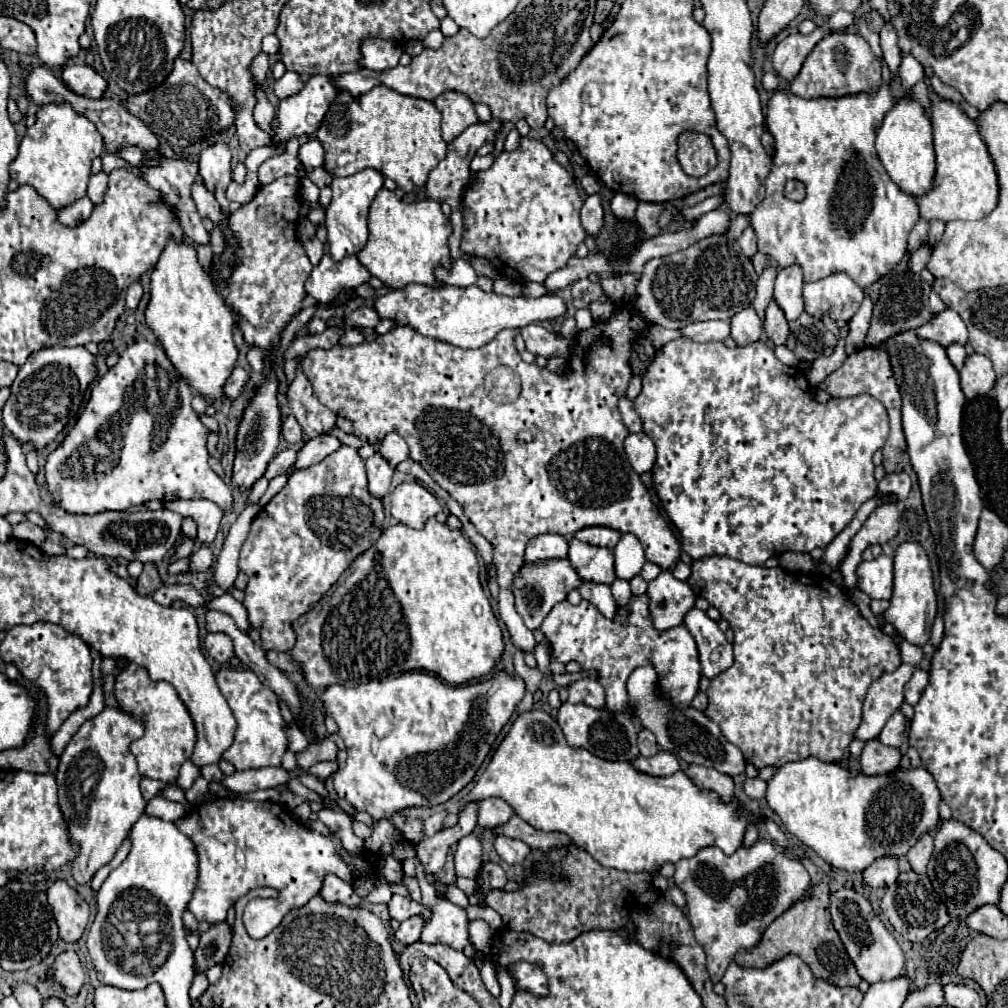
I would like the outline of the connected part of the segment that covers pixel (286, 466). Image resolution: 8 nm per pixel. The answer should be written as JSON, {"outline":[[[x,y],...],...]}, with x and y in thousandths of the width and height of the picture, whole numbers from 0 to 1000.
{"outline":[[[280,446],[280,448],[276,448],[272,454],[270,454],[270,458],[266,460],[266,464],[264,464],[264,474],[266,476],[270,476],[272,472],[276,472],[276,470],[286,470],[286,466],[288,466],[288,462],[290,462],[290,458],[294,456],[294,446]]]}

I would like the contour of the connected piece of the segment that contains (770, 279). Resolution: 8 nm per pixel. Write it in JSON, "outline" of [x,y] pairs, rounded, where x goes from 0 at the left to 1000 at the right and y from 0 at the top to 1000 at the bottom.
{"outline":[[[760,264],[760,266],[758,266],[758,270],[752,274],[752,280],[750,280],[750,296],[748,296],[746,304],[748,304],[748,308],[754,312],[754,315],[758,313],[758,308],[760,308],[762,300],[766,298],[770,272],[772,272],[772,268],[770,268],[770,266]]]}

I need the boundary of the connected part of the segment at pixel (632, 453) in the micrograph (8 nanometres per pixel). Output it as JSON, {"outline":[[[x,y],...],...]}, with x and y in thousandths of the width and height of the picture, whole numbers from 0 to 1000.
{"outline":[[[639,429],[623,431],[619,437],[619,446],[623,450],[627,464],[633,470],[647,466],[649,456],[651,456],[651,444],[649,444],[649,438]]]}

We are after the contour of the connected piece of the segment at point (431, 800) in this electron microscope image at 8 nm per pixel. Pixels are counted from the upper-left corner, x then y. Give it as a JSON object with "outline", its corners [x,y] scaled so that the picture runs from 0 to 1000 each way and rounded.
{"outline":[[[403,667],[395,672],[386,670],[383,675],[366,675],[351,683],[323,683],[321,688],[317,688],[321,706],[333,714],[335,728],[345,744],[341,762],[331,770],[333,788],[355,806],[365,806],[371,815],[387,812],[407,800],[433,800],[446,794],[470,772],[486,746],[486,738],[506,714],[520,687],[520,677],[502,667],[494,667],[486,675],[464,681],[440,679],[435,671],[425,667]]]}

